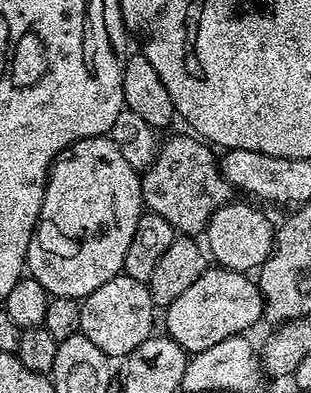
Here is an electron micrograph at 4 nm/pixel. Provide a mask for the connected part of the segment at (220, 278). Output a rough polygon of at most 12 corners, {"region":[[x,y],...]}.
{"region":[[209,268],[165,307],[166,337],[188,355],[264,317],[241,270]]}

